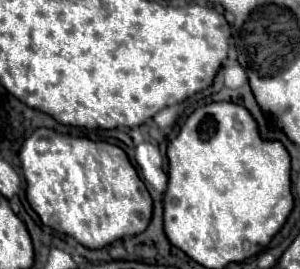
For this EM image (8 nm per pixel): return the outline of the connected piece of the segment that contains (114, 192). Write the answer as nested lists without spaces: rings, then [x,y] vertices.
[[[37,128],[25,140],[19,158],[27,182],[27,200],[41,222],[73,236],[85,248],[105,248],[125,236],[137,236],[149,226],[153,200],[119,146]]]

